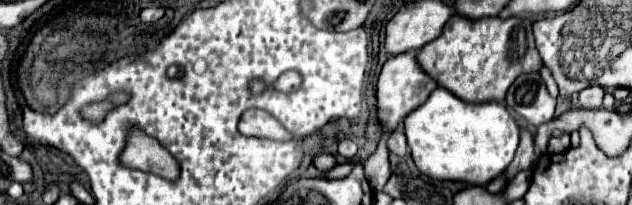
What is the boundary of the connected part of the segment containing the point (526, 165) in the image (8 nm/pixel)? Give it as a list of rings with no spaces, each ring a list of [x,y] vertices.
[[[521,127],[521,143],[519,143],[519,149],[515,153],[515,159],[511,161],[511,165],[507,167],[505,175],[507,175],[507,181],[511,181],[511,177],[515,177],[519,171],[523,169],[531,169],[533,163],[535,163],[535,153],[533,153],[533,131],[527,129],[527,127]]]

